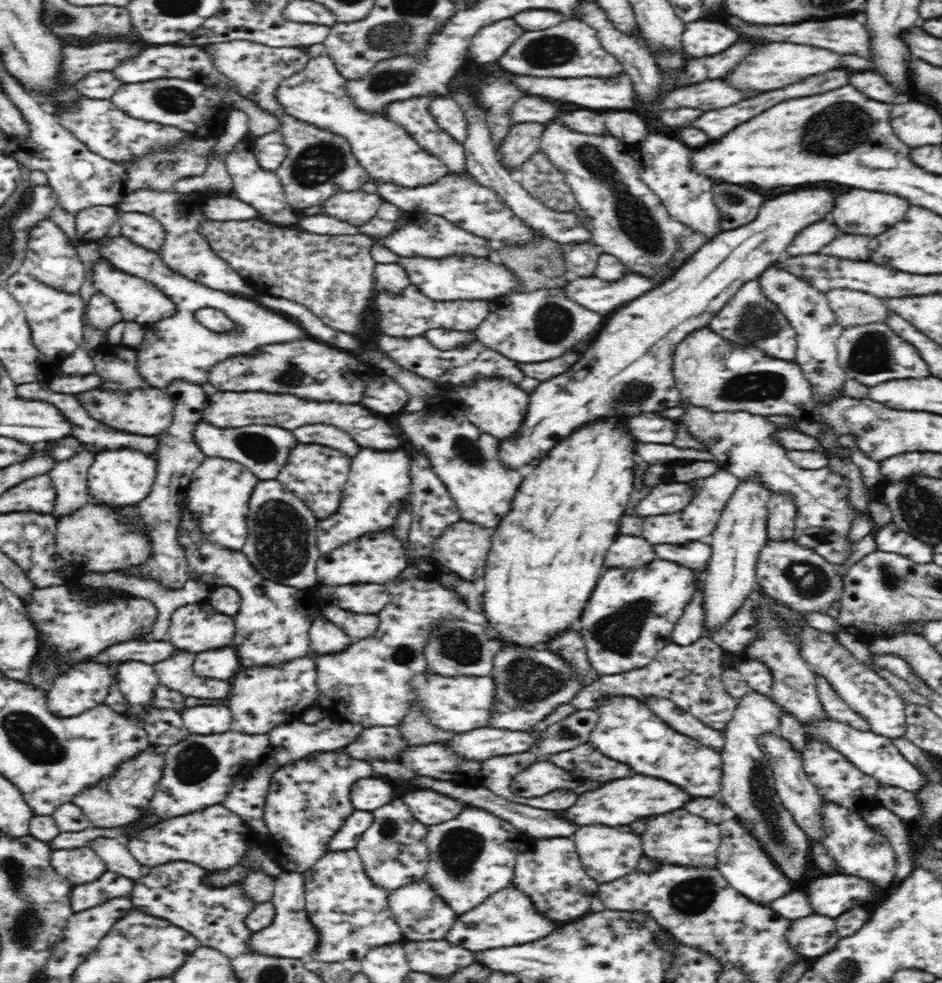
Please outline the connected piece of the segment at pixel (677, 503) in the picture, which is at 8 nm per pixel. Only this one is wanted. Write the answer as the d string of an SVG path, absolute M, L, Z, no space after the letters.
M660 483L650 494L636 504L636 514L646 518L656 514L680 512L695 495L690 483Z

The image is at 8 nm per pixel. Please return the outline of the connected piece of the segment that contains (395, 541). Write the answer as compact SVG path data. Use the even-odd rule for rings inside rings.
M391 528L374 531L362 535L344 546L332 550L332 562L326 562L326 556L321 556L316 568L317 584L386 584L396 580L397 576L407 567L407 549L402 541L394 535Z

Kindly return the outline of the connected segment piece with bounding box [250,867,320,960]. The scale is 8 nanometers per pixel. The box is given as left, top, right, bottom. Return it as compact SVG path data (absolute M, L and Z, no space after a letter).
M287 867L275 879L274 897L271 903L275 908L275 916L268 928L252 932L250 949L266 956L277 956L287 959L305 959L310 956L318 944L320 935L310 917L306 915L304 875L302 872Z

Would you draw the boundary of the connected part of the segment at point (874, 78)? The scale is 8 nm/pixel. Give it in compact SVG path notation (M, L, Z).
M858 71L849 78L849 82L862 91L866 97L878 99L882 102L894 102L894 104L905 100L904 96L899 96L898 91L890 86L886 79L877 72Z

